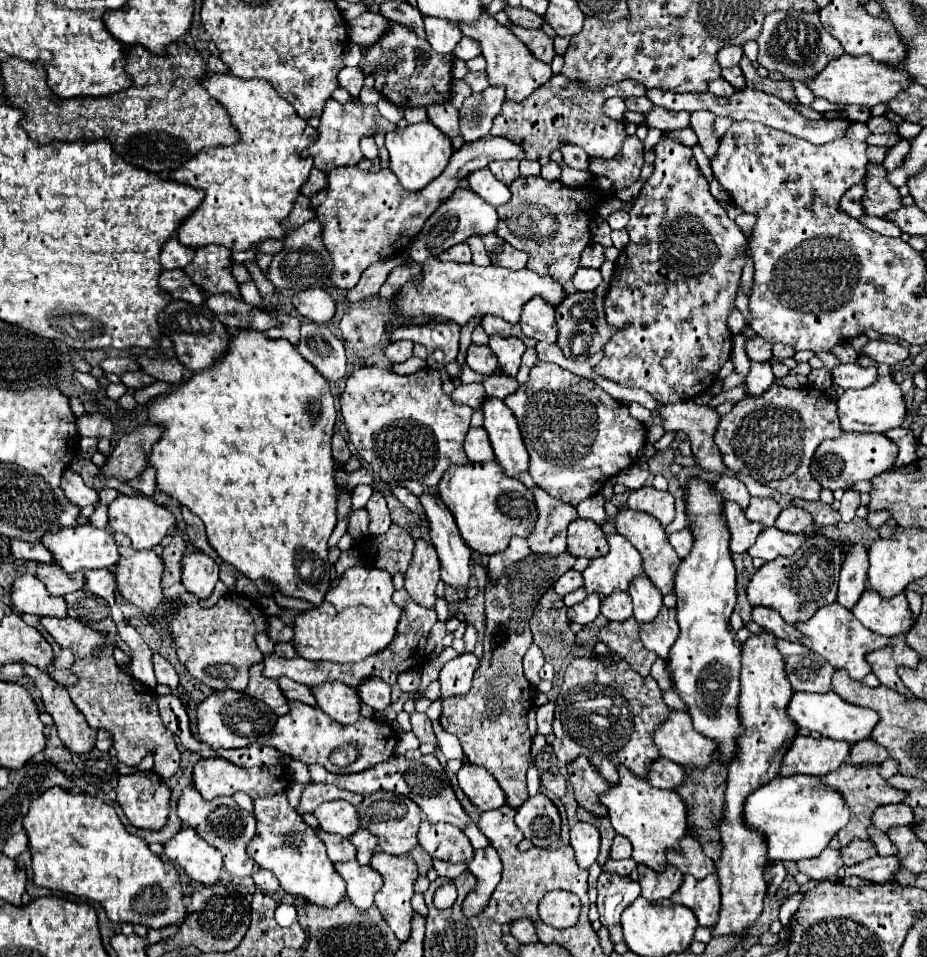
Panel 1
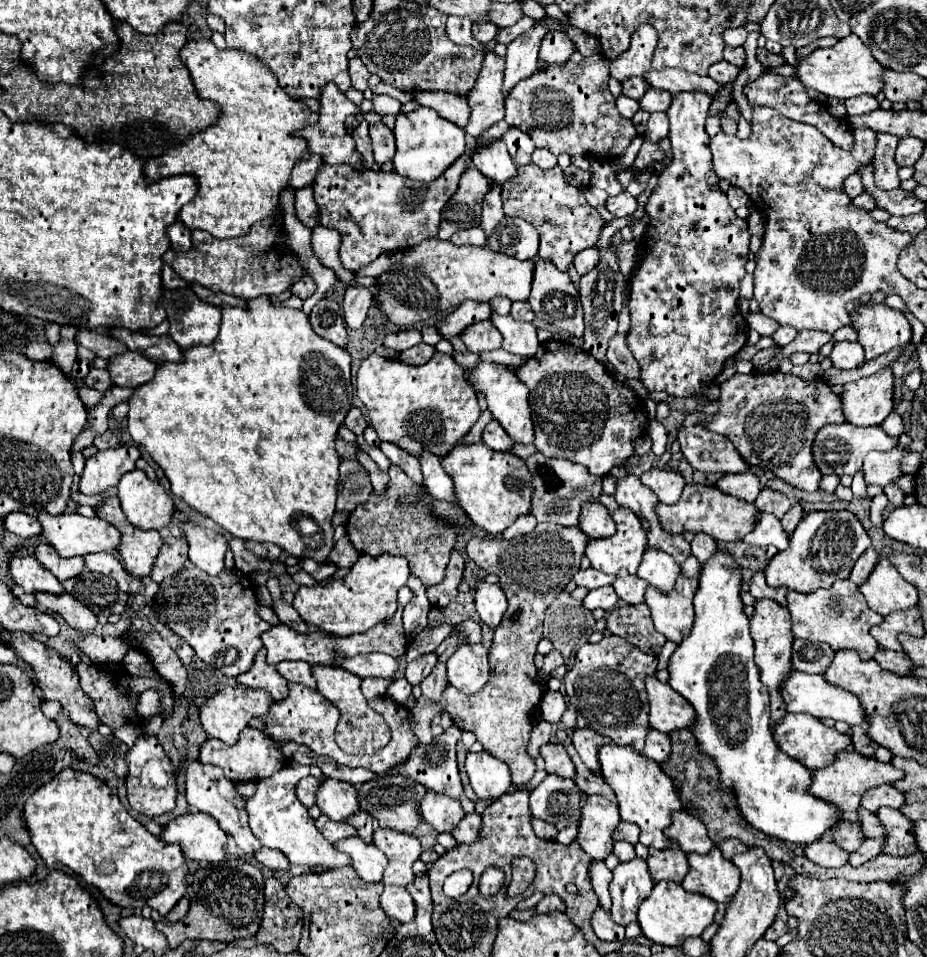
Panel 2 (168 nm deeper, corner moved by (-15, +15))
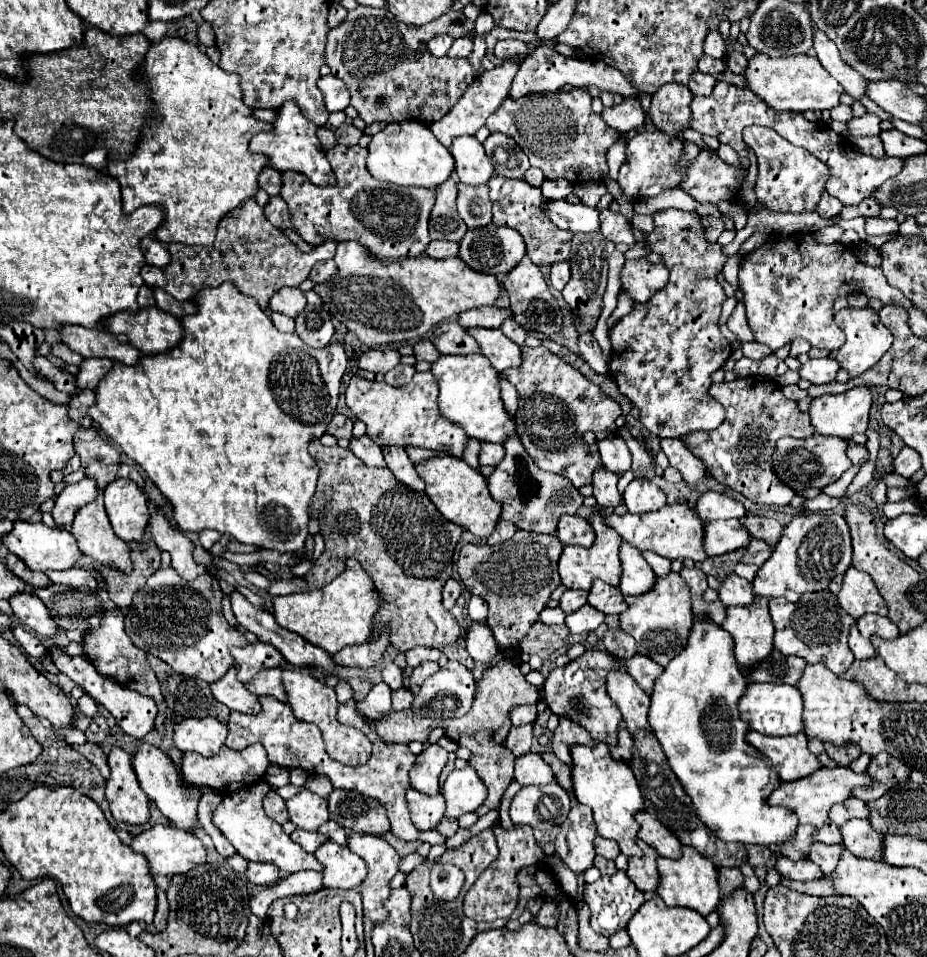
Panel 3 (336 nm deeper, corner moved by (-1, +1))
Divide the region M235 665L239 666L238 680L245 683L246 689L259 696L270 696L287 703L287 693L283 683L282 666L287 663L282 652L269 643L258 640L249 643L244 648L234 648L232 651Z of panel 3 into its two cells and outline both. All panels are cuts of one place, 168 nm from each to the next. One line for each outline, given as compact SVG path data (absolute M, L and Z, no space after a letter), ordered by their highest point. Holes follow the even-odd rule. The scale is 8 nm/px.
M260 640L244 648L234 648L231 653L235 665L239 666L238 680L243 683L251 682L261 670L280 669L287 663L278 648Z
M282 669L261 670L251 682L245 683L246 689L259 696L270 696L287 703L287 693L283 683Z

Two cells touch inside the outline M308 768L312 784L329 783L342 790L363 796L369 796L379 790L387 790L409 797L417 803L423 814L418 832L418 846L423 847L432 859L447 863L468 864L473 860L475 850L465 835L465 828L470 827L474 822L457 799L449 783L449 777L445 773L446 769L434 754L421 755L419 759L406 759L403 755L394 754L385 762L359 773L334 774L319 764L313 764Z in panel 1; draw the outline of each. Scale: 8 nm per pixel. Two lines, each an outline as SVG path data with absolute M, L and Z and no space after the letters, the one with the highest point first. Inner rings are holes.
M394 754L385 762L378 763L374 767L369 767L369 770L359 773L334 774L319 764L313 764L308 768L312 784L329 783L342 790L363 796L369 796L379 790L394 791L394 793L405 795L417 803L422 811L423 819L426 821L450 823L464 832L466 827L470 827L474 823L457 799L457 795L449 783L449 777L445 773L446 769L442 767L434 754L421 755L419 759L406 759L403 755Z
M423 819L418 832L419 844L432 859L468 864L475 855L464 831L450 823L431 823Z

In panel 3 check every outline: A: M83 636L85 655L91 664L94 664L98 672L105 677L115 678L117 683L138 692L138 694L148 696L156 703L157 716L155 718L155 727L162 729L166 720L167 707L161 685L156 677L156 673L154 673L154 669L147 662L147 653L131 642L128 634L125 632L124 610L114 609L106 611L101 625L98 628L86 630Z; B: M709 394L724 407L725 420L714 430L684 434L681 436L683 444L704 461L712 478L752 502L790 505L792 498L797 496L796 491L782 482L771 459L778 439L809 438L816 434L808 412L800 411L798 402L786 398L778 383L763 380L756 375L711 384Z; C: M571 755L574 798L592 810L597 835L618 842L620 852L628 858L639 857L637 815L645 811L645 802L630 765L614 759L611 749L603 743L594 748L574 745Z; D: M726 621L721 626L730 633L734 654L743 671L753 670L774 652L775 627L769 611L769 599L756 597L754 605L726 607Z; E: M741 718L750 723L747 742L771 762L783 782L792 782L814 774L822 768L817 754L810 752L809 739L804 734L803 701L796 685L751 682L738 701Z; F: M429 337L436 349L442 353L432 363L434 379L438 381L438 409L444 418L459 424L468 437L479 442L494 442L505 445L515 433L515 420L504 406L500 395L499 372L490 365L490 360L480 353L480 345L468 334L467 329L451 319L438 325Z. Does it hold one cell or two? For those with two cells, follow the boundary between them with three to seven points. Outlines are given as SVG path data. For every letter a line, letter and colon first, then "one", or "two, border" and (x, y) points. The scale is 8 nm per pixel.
A: one
B: one
C: one
D: one
E: two, border (751, 729), (773, 736), (788, 736), (793, 733), (803, 732)
F: two, border (479, 353), (460, 354), (442, 355)

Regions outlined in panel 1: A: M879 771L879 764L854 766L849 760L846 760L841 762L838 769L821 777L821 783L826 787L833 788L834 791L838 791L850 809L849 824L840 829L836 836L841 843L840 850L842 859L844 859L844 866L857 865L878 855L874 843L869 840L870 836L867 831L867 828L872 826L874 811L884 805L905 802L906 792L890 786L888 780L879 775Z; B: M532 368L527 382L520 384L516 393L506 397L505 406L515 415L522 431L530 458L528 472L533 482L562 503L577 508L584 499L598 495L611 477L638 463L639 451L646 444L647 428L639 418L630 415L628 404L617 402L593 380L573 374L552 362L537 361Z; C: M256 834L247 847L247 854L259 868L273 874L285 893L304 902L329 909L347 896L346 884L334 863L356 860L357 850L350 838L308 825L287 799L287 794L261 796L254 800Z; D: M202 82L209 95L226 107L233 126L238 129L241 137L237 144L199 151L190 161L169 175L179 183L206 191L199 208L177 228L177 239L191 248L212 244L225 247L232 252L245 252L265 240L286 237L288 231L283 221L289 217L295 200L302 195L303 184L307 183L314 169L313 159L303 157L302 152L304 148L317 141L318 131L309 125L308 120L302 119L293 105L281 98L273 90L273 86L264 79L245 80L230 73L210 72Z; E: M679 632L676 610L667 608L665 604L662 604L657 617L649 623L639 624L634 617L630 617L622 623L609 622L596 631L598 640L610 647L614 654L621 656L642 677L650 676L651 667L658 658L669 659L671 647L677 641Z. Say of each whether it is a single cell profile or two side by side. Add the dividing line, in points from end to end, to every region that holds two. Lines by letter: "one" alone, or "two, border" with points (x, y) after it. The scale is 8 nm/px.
A: two, border (868, 839), (855, 837), (841, 848)
B: one
C: two, border (318, 829), (316, 831), (318, 837), (325, 846), (328, 859), (333, 864)
D: one
E: two, border (640, 624), (639, 638), (641, 642), (658, 657)

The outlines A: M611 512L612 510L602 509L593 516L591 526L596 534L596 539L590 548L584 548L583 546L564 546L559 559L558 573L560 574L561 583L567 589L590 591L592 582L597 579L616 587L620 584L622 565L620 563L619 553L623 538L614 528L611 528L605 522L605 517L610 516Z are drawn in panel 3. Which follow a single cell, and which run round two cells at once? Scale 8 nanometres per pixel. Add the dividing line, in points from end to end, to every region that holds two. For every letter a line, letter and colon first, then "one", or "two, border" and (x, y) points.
A: one

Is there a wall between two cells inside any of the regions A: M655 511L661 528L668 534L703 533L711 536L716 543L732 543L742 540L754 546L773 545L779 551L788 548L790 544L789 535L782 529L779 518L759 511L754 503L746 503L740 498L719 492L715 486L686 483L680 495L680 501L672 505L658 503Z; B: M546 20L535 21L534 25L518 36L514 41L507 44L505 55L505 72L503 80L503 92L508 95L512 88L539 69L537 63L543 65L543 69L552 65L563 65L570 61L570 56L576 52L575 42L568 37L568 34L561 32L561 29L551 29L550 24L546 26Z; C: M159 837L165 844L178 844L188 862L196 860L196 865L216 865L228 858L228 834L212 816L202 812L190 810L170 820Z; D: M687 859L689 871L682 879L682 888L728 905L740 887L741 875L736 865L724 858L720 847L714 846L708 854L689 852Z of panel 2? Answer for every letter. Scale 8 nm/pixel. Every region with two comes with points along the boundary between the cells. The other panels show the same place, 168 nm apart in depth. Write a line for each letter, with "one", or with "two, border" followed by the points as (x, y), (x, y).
A: two, border (759, 511), (756, 514), (754, 527), (741, 539)
B: two, border (550, 28), (541, 39), (537, 56), (538, 61)
C: one
D: one

